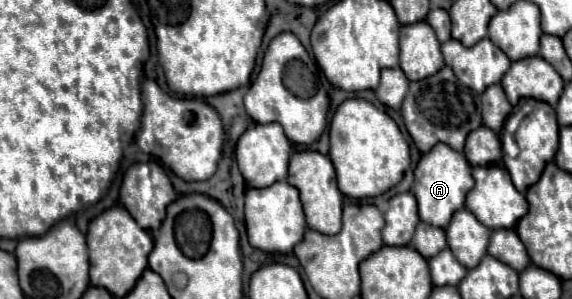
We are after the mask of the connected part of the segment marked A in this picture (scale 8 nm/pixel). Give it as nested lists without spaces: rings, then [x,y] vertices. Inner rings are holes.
[[[435,144],[427,154],[421,156],[415,168],[415,184],[411,188],[419,204],[419,216],[423,222],[447,228],[453,212],[465,206],[465,194],[473,188],[471,164],[461,152],[453,152],[447,144]]]

